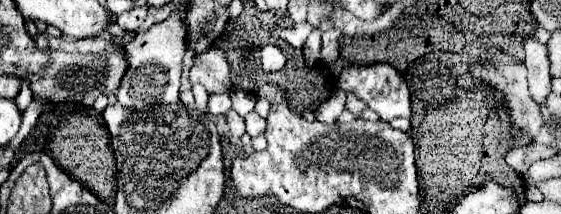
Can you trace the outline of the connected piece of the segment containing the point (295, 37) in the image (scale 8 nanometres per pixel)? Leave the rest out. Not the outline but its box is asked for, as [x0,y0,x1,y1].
[270,21,313,49]

